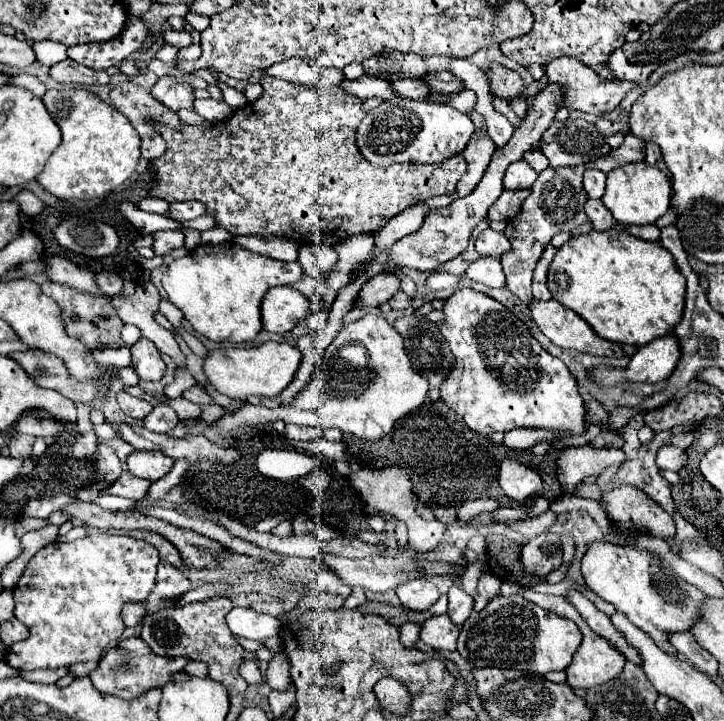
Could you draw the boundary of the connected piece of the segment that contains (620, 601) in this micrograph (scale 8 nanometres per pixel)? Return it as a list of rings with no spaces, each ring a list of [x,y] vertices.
[[[608,541],[592,543],[582,559],[582,575],[586,585],[596,595],[612,603],[636,627],[648,633],[662,651],[670,655],[678,655],[678,651],[674,645],[668,645],[668,635],[690,631],[696,625],[696,619],[700,619],[706,593],[678,577],[668,563],[654,557],[648,549],[620,549]]]

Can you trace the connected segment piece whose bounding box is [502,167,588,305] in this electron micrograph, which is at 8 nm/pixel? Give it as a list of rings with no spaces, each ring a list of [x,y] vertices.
[[[584,167],[576,169],[544,169],[536,183],[532,185],[530,197],[522,203],[520,215],[510,219],[506,225],[504,235],[512,243],[512,249],[502,255],[502,267],[508,279],[508,289],[524,303],[532,303],[532,271],[542,257],[544,247],[550,243],[550,239],[560,233],[560,231],[572,231],[580,227],[588,217],[584,213],[584,203],[586,203],[586,193],[582,187],[582,173]]]

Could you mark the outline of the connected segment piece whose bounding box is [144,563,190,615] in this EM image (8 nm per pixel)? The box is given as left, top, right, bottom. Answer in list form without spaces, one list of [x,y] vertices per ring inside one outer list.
[[[160,563],[158,565],[158,577],[156,577],[156,585],[152,589],[152,593],[146,597],[144,607],[146,613],[156,613],[164,607],[170,607],[178,601],[180,595],[184,595],[190,589],[190,581],[184,579],[182,571],[168,565],[168,563]]]

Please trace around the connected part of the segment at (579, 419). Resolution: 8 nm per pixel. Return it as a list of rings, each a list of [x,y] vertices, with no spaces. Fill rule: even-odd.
[[[458,289],[446,301],[444,315],[444,323],[438,325],[448,341],[448,347],[452,347],[456,369],[452,369],[452,377],[444,381],[440,397],[464,419],[470,429],[482,433],[484,437],[490,437],[494,431],[508,431],[516,427],[546,427],[556,431],[572,431],[572,435],[582,435],[586,431],[586,409],[584,399],[578,393],[576,379],[558,357],[552,357],[540,347],[540,343],[530,335],[528,327],[514,313],[484,293],[474,289]]]

